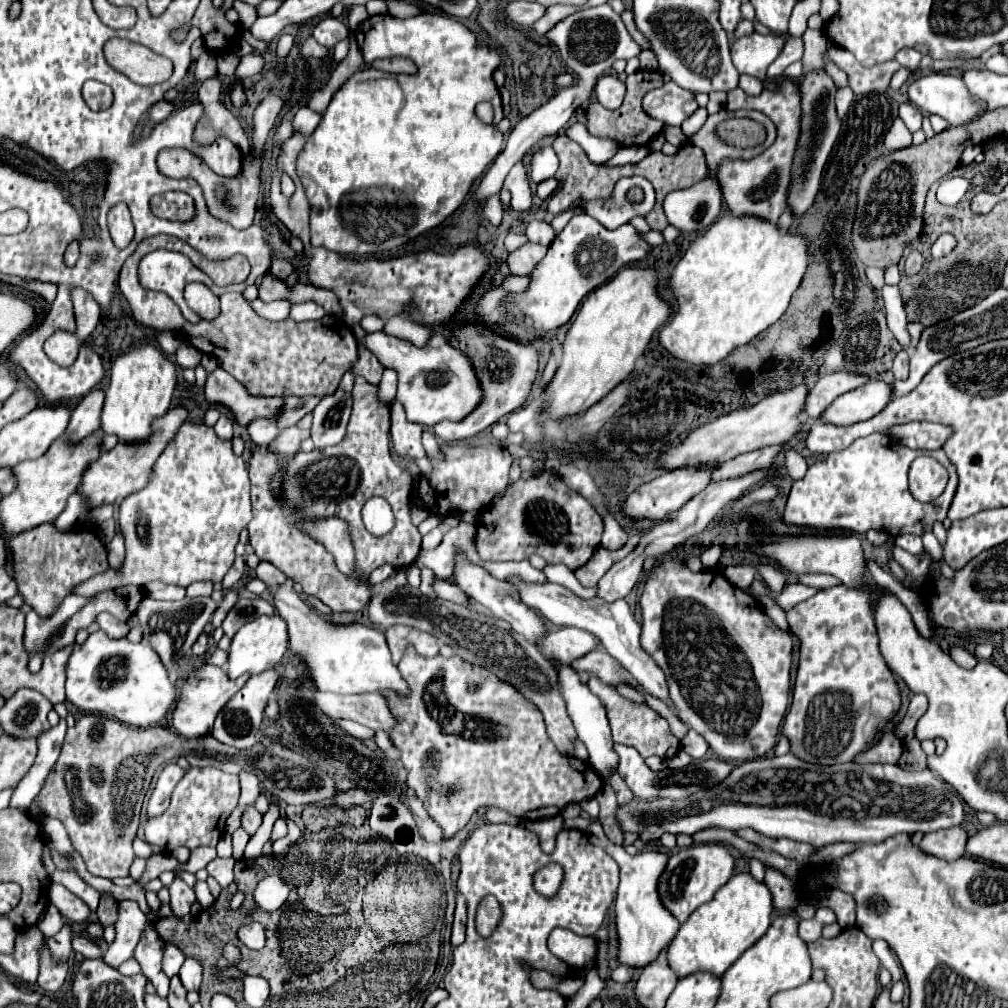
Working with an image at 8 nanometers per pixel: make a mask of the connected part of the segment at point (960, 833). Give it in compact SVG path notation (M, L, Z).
M950 827L944 831L934 831L926 833L920 849L936 855L946 861L956 861L966 853L966 843L968 843L968 833L964 827Z

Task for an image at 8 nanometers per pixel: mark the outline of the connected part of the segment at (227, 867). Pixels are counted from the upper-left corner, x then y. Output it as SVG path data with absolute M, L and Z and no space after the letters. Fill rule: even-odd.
M216 857L214 861L210 861L208 865L206 865L206 871L208 871L208 875L212 875L222 887L226 887L226 885L230 885L232 883L232 869L234 869L234 859L232 857L228 857L228 859L220 859L220 857Z

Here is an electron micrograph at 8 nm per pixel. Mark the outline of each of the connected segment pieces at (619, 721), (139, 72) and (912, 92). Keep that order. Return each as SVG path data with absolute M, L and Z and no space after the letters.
M590 675L588 679L590 691L594 691L594 695L604 703L606 711L608 711L608 720L611 728L612 739L614 743L622 743L622 745L636 745L638 753L642 757L652 757L658 755L662 759L668 759L670 753L672 757L678 753L680 749L680 741L676 741L676 737L670 733L670 727L666 723L664 717L656 715L648 705L644 703L636 703L630 699L624 699L616 687L612 685L604 685L596 675Z
M110 39L106 45L104 45L104 55L106 55L106 61L116 67L118 71L122 71L126 77L130 77L134 83L138 85L156 85L156 83L162 83L162 77L166 79L166 75L162 73L162 55L150 51L148 47L144 45L136 45L128 39Z
M926 73L924 77L918 77L918 83L908 85L908 97L920 111L924 111L926 115L936 113L944 117L950 125L966 125L984 113L984 105L968 93L956 73Z

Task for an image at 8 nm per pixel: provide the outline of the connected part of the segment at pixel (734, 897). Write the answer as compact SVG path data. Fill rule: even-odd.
M750 873L734 875L716 895L698 907L670 943L668 963L680 975L710 971L722 975L748 947L752 947L770 927L774 913L772 893L766 883L756 881Z

